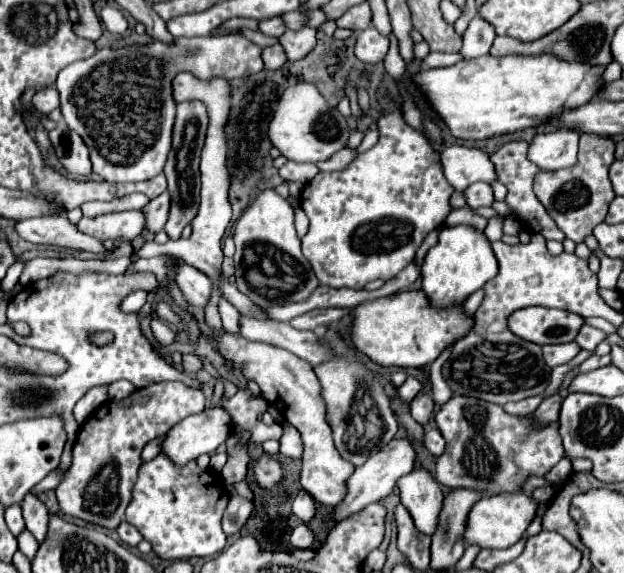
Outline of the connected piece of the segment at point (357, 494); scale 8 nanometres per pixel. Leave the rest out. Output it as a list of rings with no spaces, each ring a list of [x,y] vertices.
[[[404,437],[404,439],[392,439],[376,455],[372,455],[362,467],[356,467],[356,471],[348,479],[348,495],[346,495],[344,503],[340,503],[334,509],[334,519],[342,521],[348,515],[364,509],[366,505],[376,503],[376,501],[384,499],[386,495],[390,495],[394,491],[394,487],[396,487],[396,481],[402,475],[406,475],[408,471],[414,469],[414,459],[416,459],[416,449],[412,447],[412,441],[408,437]]]

